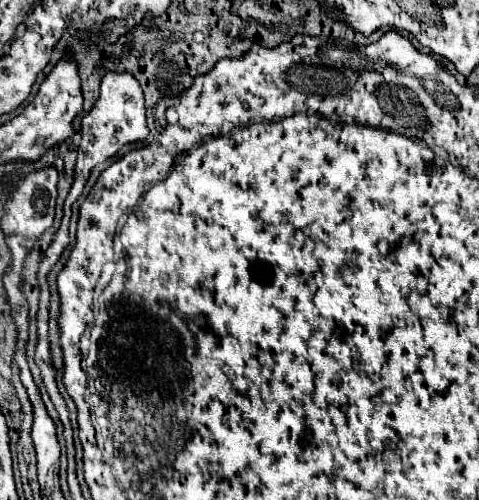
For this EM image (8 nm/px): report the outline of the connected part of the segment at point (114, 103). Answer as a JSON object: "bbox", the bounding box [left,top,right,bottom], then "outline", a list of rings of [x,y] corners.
{"bbox":[38,72,148,332],"outline":[[[108,72],[102,78],[102,86],[100,86],[100,98],[96,100],[94,108],[82,118],[82,144],[78,148],[78,162],[76,162],[76,176],[74,176],[74,184],[70,188],[70,194],[66,198],[64,204],[64,218],[62,218],[62,226],[56,232],[50,248],[44,254],[42,260],[42,268],[38,270],[38,284],[40,284],[40,310],[38,310],[38,332],[48,332],[48,308],[50,308],[50,288],[46,282],[46,274],[50,272],[50,268],[54,266],[54,262],[60,260],[62,252],[68,246],[68,222],[70,222],[70,208],[72,202],[76,202],[76,198],[82,194],[84,184],[92,172],[92,168],[98,162],[108,160],[110,156],[114,156],[124,144],[130,142],[138,142],[144,140],[148,136],[148,126],[146,126],[146,110],[144,110],[144,96],[142,96],[142,88],[138,84],[138,80],[128,74],[128,72]]]}

